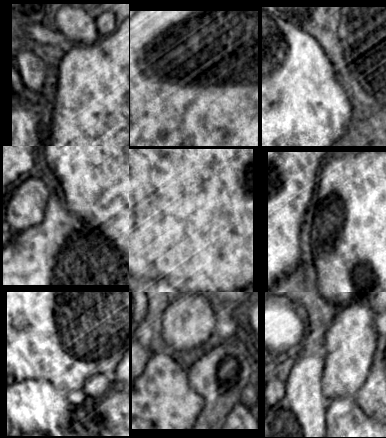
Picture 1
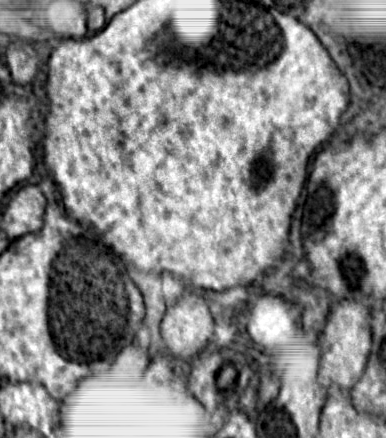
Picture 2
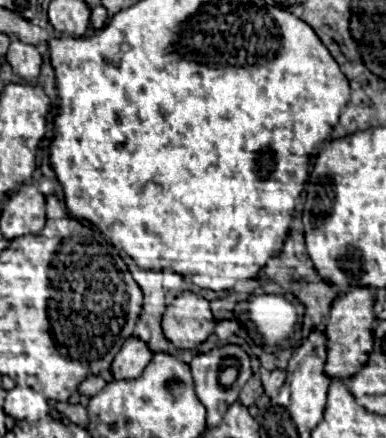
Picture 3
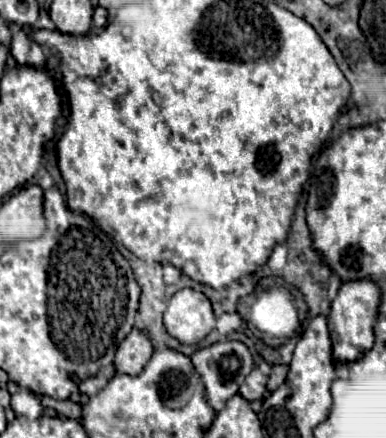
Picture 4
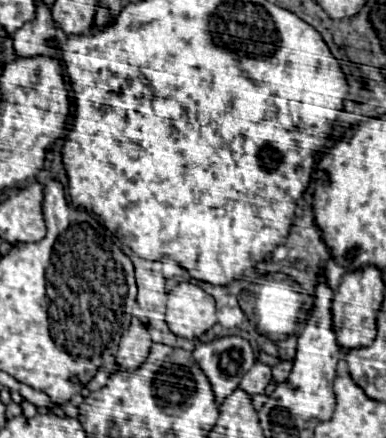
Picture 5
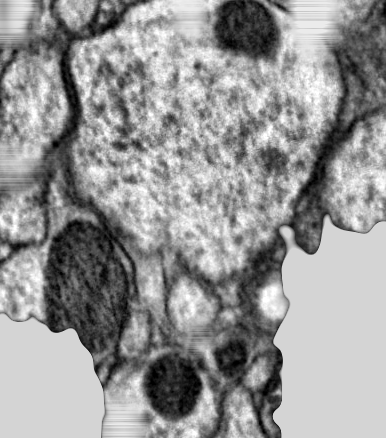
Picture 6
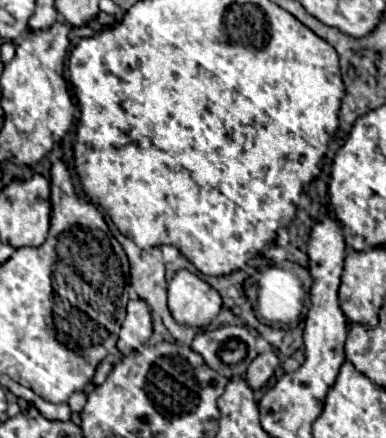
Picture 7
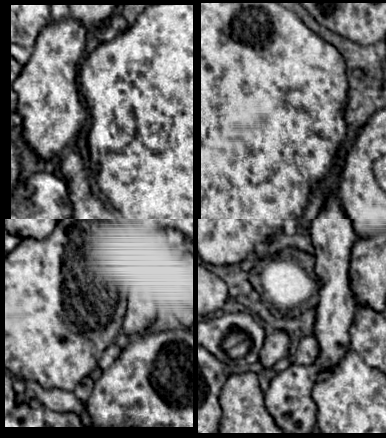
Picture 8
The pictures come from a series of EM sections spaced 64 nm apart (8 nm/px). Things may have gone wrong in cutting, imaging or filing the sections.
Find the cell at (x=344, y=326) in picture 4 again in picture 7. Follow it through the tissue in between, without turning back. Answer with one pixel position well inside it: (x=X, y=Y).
(x=368, y=276)

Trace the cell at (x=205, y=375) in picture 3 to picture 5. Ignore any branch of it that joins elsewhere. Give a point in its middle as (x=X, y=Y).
(x=225, y=360)

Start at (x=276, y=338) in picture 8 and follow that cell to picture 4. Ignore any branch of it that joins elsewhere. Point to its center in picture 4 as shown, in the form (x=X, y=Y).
(x=256, y=386)

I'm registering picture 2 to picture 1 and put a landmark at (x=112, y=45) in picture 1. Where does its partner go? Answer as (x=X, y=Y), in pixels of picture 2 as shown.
(x=101, y=42)

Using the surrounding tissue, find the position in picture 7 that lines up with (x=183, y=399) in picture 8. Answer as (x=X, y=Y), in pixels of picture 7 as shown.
(x=178, y=410)

